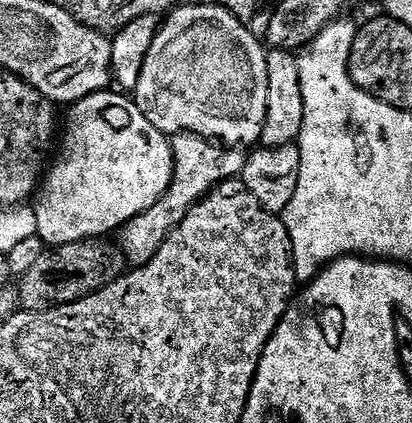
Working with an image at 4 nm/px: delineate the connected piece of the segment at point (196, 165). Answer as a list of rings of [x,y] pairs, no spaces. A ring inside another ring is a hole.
[[[199,133],[175,134],[174,152],[176,155],[176,170],[172,173],[172,185],[146,211],[142,211],[128,224],[123,226],[124,241],[122,248],[127,264],[139,267],[146,264],[162,247],[167,237],[180,226],[186,215],[206,194],[212,192],[222,181],[231,181],[243,174],[246,157],[239,148],[229,147],[224,143],[213,143],[209,138]]]

